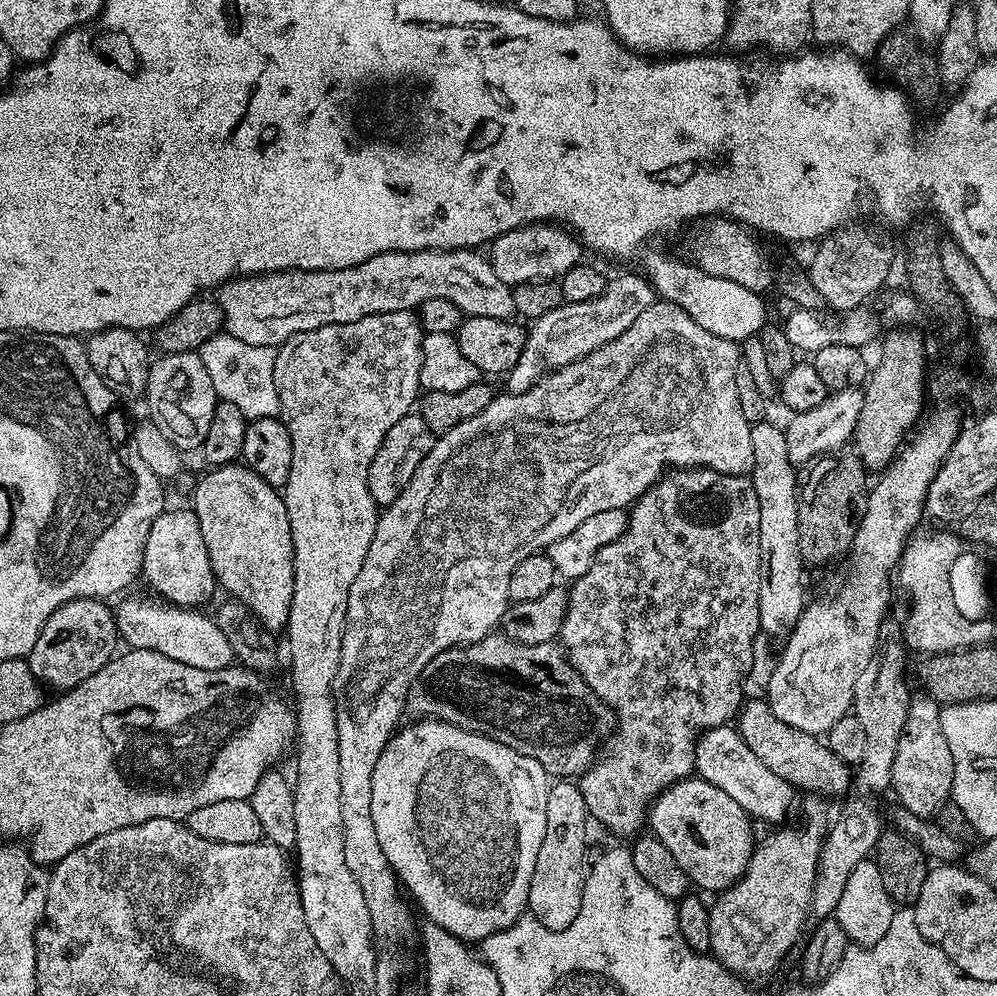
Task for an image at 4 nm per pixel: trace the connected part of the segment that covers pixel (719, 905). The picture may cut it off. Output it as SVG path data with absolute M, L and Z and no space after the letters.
M816 820L805 828L777 827L770 838L753 851L748 870L715 897L710 904L710 952L723 968L741 978L764 976L785 962L790 948L800 939L804 923L810 920L809 904L815 886L816 868L819 866L822 832Z

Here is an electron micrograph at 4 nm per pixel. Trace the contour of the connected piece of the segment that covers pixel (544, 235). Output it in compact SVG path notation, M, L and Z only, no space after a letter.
M556 222L524 224L491 241L491 248L490 259L494 274L498 274L498 278L509 286L539 280L559 281L566 274L566 270L582 260L582 248L577 237L567 227Z

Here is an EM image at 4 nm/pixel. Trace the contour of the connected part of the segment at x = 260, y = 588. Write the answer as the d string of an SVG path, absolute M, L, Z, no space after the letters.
M239 463L212 466L207 471L192 492L190 507L198 518L198 526L202 526L202 542L206 542L206 554L210 554L217 585L223 591L225 588L231 599L241 600L269 632L279 633L279 628L281 631L288 627L294 594L294 546L283 495Z

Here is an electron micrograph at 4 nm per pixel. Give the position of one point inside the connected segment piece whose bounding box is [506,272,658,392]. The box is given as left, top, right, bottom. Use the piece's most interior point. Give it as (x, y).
(569, 332)

